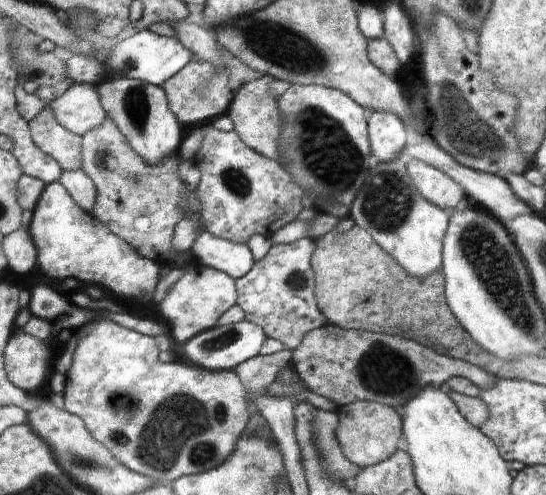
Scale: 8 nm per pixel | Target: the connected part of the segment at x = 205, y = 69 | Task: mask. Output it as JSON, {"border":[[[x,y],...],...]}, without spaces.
{"border":[[[191,60],[176,76],[169,78],[161,87],[167,98],[168,108],[176,115],[181,125],[200,126],[226,115],[234,94],[227,87],[231,71],[229,65],[224,70],[216,70],[208,63]]]}

